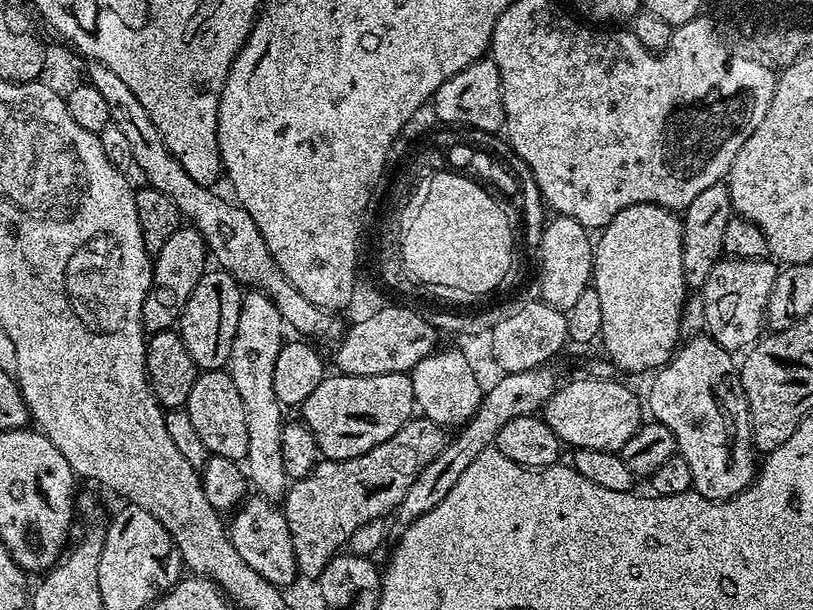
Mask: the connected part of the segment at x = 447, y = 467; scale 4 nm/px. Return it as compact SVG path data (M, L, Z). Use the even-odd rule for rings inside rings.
M545 366L521 372L505 372L492 389L489 387L485 391L476 413L449 439L442 454L438 454L438 458L434 458L434 462L430 462L430 466L426 466L426 470L422 470L422 474L414 478L410 490L406 490L406 498L396 507L394 519L390 524L393 537L399 538L414 521L422 518L422 514L434 510L434 506L438 506L438 502L442 502L442 498L446 498L446 494L454 490L458 478L462 478L462 473L470 467L470 462L474 462L478 454L495 445L498 430L502 430L506 422L519 416L539 413L543 409L544 403L556 393L558 387L558 379L556 380L555 374L550 369L551 367Z

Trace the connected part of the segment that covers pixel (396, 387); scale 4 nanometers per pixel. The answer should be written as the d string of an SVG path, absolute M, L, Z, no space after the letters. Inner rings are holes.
M407 372L377 376L325 375L324 381L302 405L302 422L312 431L326 460L358 458L374 446L394 438L417 411L412 377Z

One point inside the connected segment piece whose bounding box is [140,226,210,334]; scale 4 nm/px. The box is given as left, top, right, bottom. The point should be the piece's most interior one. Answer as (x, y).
(178, 267)

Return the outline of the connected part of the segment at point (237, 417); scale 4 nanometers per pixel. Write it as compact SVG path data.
M201 371L190 390L190 398L186 405L190 414L190 422L202 438L202 446L214 456L230 458L243 462L246 458L246 406L242 406L242 397L229 378L227 371Z

